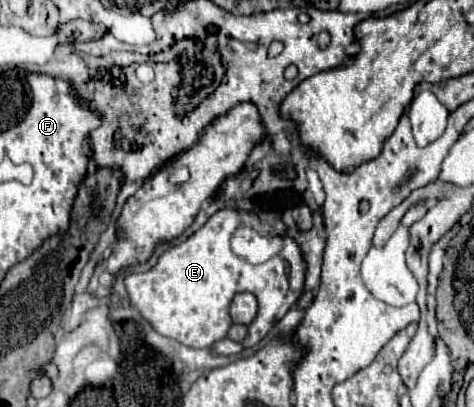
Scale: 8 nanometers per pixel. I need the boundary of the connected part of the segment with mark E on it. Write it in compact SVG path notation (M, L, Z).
M221 210L217 212L195 236L191 236L187 242L169 248L167 252L161 254L157 266L149 272L143 274L129 274L125 278L125 286L131 298L131 304L143 314L143 318L163 336L169 336L173 340L179 340L185 346L191 348L209 348L215 342L223 340L227 336L227 330L231 326L231 316L229 316L229 304L231 298L237 292L251 292L259 300L259 308L267 310L267 332L287 314L287 310L297 302L297 298L303 292L303 276L305 276L305 264L301 250L297 244L289 238L283 242L283 248L277 256L263 264L251 264L245 258L237 256L231 250L231 236L237 226L257 226L259 214L251 212L237 212L237 210Z

